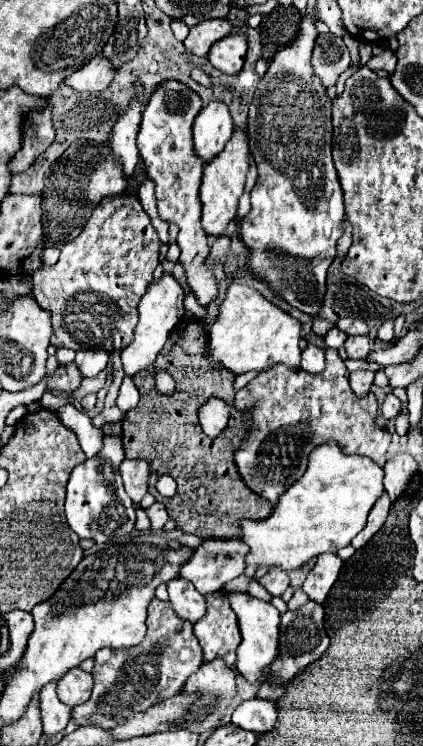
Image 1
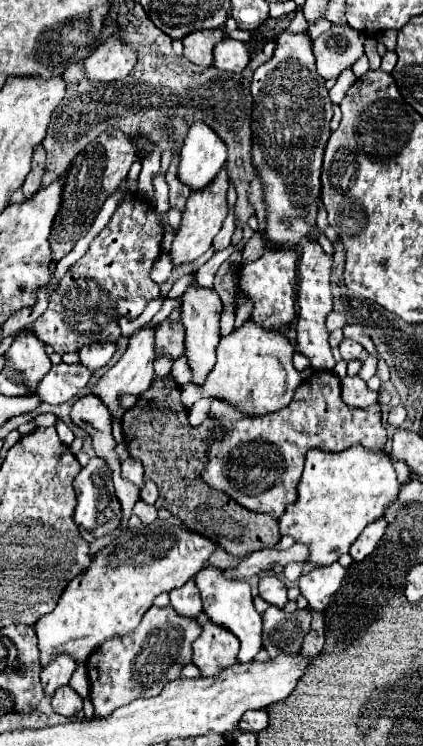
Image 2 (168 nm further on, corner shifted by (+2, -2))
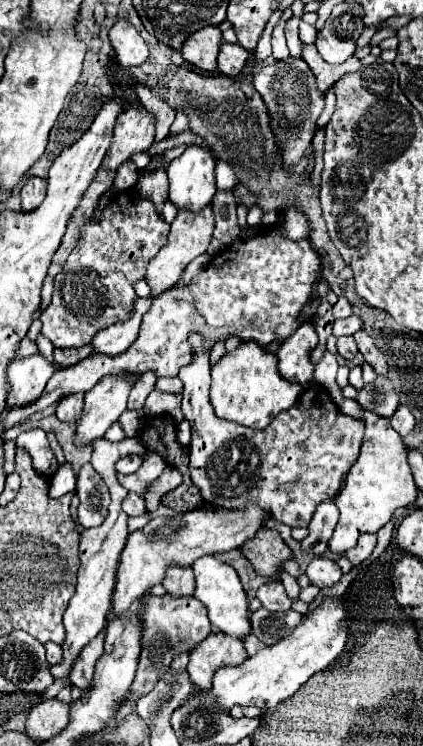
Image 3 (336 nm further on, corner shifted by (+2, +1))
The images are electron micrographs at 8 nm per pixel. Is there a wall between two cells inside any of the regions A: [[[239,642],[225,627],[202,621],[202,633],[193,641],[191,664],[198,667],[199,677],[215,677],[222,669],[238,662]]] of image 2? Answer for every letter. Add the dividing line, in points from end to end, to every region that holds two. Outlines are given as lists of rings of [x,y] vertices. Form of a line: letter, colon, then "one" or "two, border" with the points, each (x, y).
A: one

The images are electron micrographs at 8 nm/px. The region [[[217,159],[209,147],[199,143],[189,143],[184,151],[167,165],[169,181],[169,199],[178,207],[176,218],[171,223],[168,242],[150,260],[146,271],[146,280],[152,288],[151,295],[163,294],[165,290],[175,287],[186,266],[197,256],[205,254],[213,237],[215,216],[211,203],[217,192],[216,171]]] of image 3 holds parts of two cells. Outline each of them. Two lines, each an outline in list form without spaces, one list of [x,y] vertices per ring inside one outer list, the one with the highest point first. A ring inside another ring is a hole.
[[[189,143],[184,151],[167,165],[167,178],[169,181],[169,199],[179,209],[189,209],[198,213],[211,203],[212,197],[217,192],[216,171],[217,159],[209,147],[199,143]]]
[[[212,203],[207,204],[202,211],[194,213],[189,209],[178,209],[176,218],[171,223],[168,242],[159,250],[158,254],[150,260],[146,271],[146,280],[152,288],[151,295],[163,294],[165,290],[175,287],[181,278],[186,266],[197,256],[205,254],[213,237],[215,216]]]

